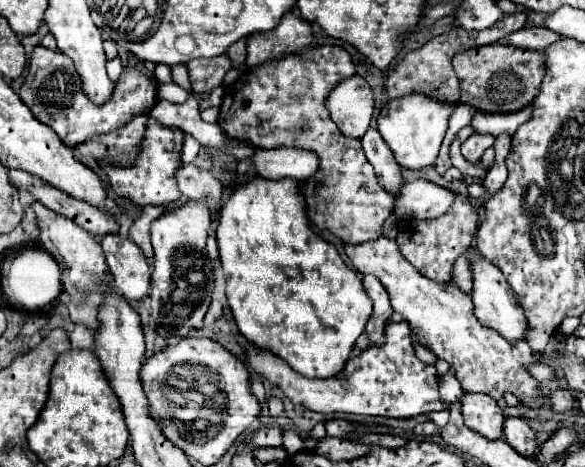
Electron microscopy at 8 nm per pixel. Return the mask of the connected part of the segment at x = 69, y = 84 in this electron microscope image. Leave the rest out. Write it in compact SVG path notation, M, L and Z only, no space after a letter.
M42 45L34 47L30 65L28 65L28 77L24 77L24 83L20 87L20 99L28 105L32 115L52 127L56 135L70 147L76 149L84 139L90 139L92 135L116 131L116 127L124 127L124 123L130 123L136 115L148 113L158 99L158 87L152 77L144 75L136 67L126 67L120 79L114 83L114 91L108 99L108 103L96 107L80 89L80 75L74 69L72 59L64 55L62 51L52 51Z

